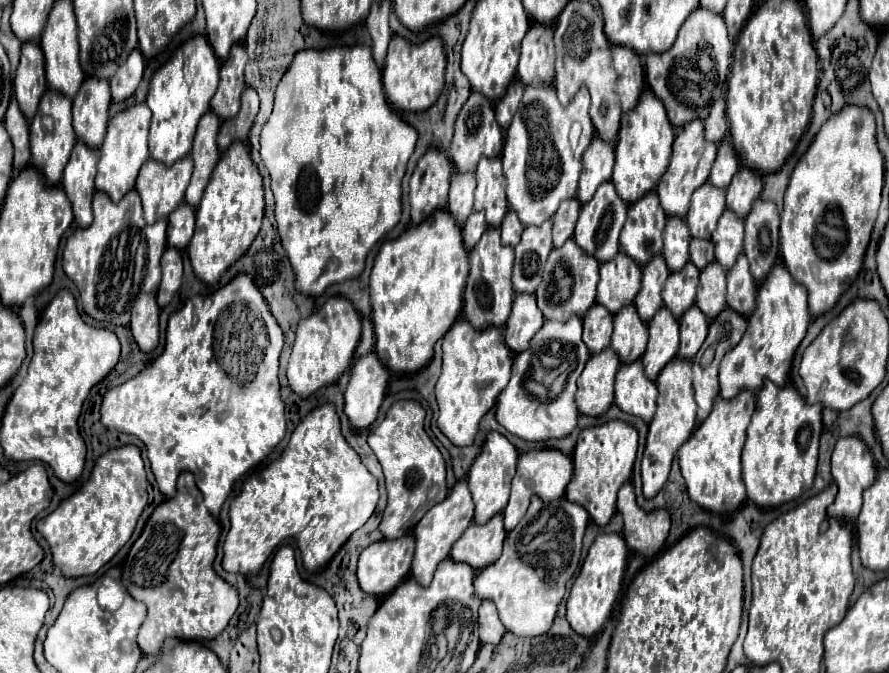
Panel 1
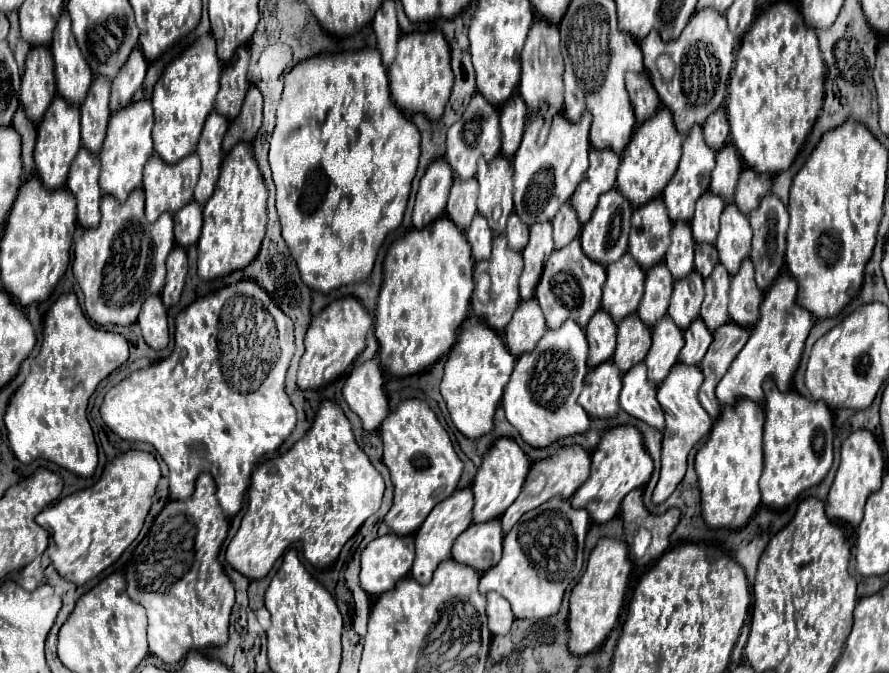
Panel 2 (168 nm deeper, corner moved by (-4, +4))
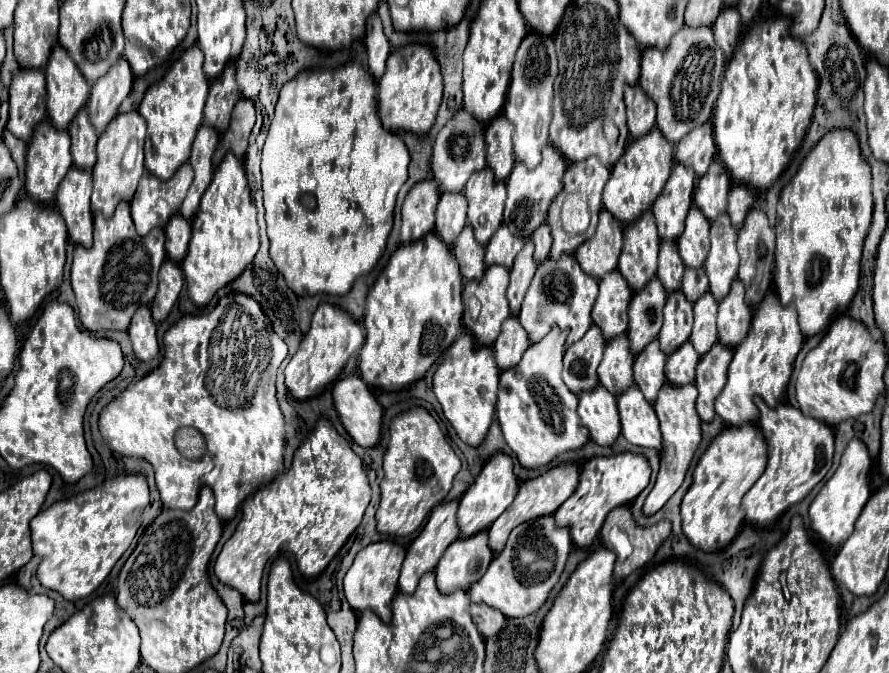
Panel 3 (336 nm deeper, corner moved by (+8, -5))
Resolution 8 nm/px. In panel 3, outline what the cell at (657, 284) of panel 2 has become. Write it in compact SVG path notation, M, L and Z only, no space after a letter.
M656 278L650 280L642 292L634 294L628 308L630 326L626 332L632 354L640 354L640 350L644 350L648 342L658 338L658 332L664 322L662 316L664 302L666 302L666 290L660 286Z

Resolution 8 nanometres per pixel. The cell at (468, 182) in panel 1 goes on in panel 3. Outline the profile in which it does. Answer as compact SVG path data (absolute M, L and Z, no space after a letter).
M444 192L436 212L436 234L444 244L452 246L466 226L466 198L462 192Z

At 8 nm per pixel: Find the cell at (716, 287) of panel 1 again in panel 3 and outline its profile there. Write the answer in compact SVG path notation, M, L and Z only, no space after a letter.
M706 292L694 304L694 328L690 336L690 342L700 356L704 356L718 340L716 314L718 314L718 302L710 292Z

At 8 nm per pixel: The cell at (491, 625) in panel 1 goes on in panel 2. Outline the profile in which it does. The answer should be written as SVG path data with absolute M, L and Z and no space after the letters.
M488 593L486 615L488 615L488 627L494 635L506 635L510 631L514 615L508 601L498 593Z

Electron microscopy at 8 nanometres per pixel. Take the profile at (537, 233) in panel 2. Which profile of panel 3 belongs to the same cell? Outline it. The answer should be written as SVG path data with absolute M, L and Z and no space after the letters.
M526 242L522 252L516 256L516 262L510 270L510 286L508 286L508 302L510 302L510 312L518 316L520 304L524 298L524 292L536 272L536 262L532 258L532 242Z

